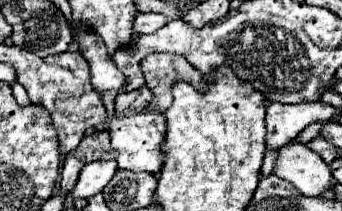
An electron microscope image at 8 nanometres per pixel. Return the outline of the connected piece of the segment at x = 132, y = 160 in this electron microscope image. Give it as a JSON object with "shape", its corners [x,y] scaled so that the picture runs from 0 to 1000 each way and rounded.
{"shape":[[[444,521],[444,531],[404,531],[392,550],[351,550],[333,540],[322,588],[322,654],[333,711],[345,711],[345,787],[386,815],[439,815],[462,825],[474,806],[474,673],[485,664],[485,559]]]}

